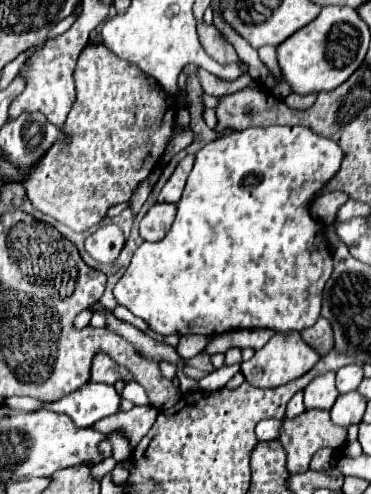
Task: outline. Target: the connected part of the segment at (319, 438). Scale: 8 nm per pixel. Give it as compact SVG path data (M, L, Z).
M311 409L295 419L283 419L281 443L287 451L287 469L291 473L305 473L317 449L343 449L345 437L345 427L335 425L329 411Z

